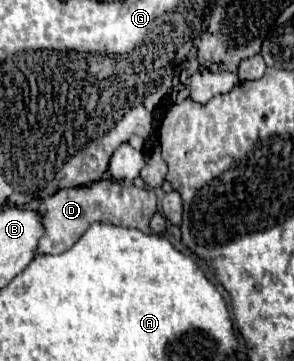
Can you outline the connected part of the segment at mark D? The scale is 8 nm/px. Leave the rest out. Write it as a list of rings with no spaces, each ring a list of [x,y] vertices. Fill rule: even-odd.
[[[98,180],[88,186],[78,188],[64,188],[58,190],[54,196],[48,196],[42,200],[40,212],[44,212],[44,228],[46,234],[38,242],[40,254],[60,254],[66,252],[80,236],[86,232],[86,228],[94,222],[110,222],[124,228],[136,228],[140,232],[150,234],[150,218],[156,212],[156,194],[152,188],[124,188],[116,180]]]

